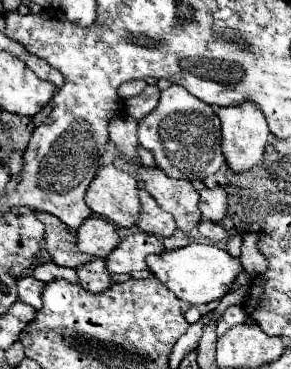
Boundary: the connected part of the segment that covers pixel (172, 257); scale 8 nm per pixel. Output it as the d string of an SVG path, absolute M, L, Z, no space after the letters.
M192 243L188 247L164 251L160 255L148 255L146 265L162 285L166 285L172 293L176 293L178 299L190 305L206 305L210 301L220 299L230 291L230 285L234 283L236 275L244 271L238 259L230 257L224 249L218 249L216 245L208 243Z

